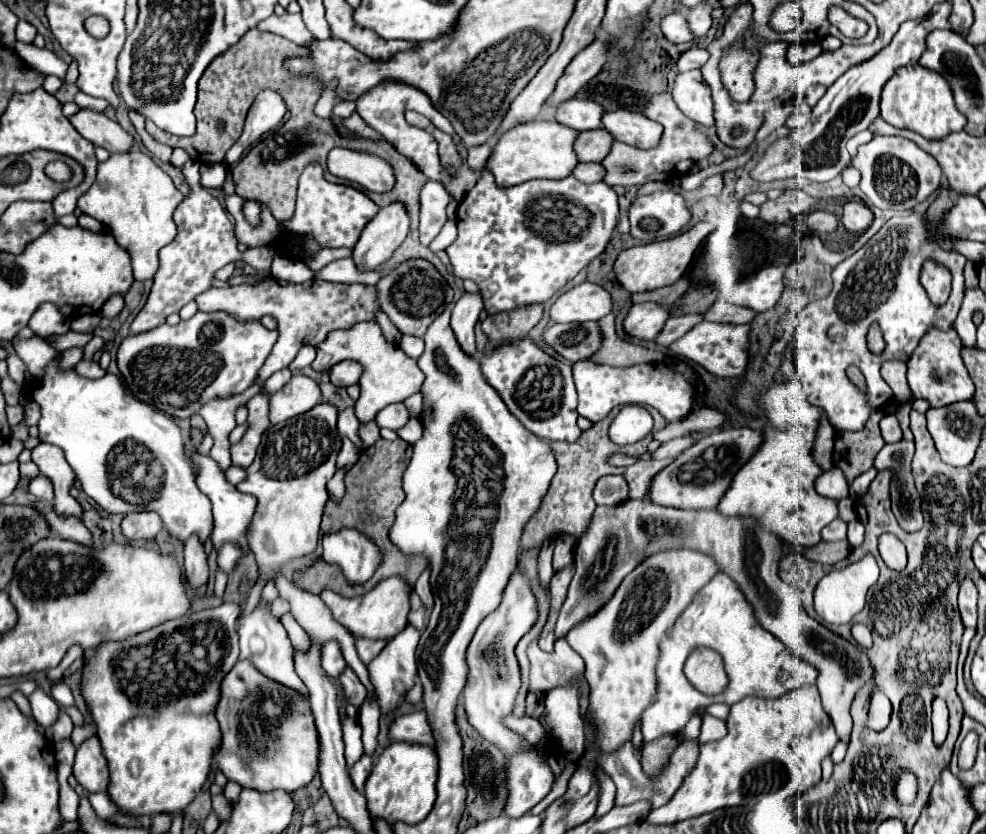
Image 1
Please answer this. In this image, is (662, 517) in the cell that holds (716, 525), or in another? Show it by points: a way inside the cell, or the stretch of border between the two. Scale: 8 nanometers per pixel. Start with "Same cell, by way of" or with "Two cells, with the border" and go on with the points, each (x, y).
Same cell, by way of (690, 521)

